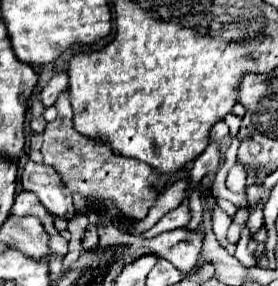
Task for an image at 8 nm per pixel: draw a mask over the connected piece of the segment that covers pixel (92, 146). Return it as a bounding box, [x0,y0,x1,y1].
[41,92,157,220]

